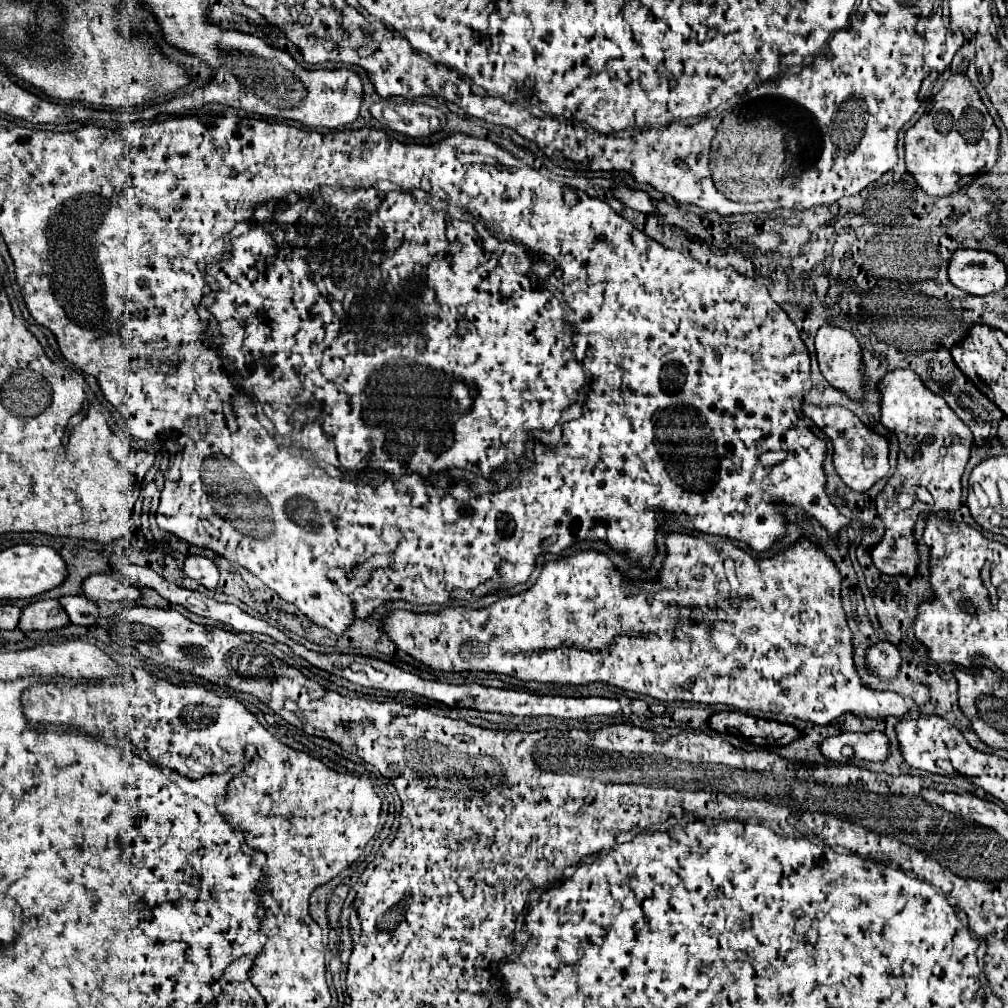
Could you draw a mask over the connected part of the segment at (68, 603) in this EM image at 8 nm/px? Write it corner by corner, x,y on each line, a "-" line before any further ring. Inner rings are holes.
61,596
59,604
63,606
63,610
67,612
67,616
73,624
91,626
99,618
97,606
91,600
87,600
85,596

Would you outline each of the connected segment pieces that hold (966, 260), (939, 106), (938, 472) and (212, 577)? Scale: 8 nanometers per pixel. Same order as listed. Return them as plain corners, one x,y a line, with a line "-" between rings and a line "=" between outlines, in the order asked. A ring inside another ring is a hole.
983,250
953,252
947,274
953,286
975,296
991,294
1007,284
1005,264
995,254
=
953,74
941,88
941,92
935,96
931,110
925,112
907,132
905,132
905,160
907,170
915,176
917,184
923,192
929,196
949,196
957,192
971,176
983,174
993,168
999,152
999,130
985,108
979,92
969,82
965,74
=
895,370
889,372
881,382
881,424
899,438
899,462
895,474
889,478
885,488
879,492
875,504
877,512
885,522
885,536
881,542
873,548
873,564
889,576
903,574
907,578
915,578
917,566
919,566
919,550
915,542
915,532
913,524
919,514
933,514
933,512
955,512
961,506
961,476
965,470
965,464
969,460
971,452
971,442
973,436
969,428
957,418
957,414
947,408
945,400
939,394
933,394
921,378
913,370
=
189,556
183,564
183,572
185,576
197,580
199,584
203,584
207,590
215,590
217,582
219,582
219,570
213,564
213,560
205,558
205,556

